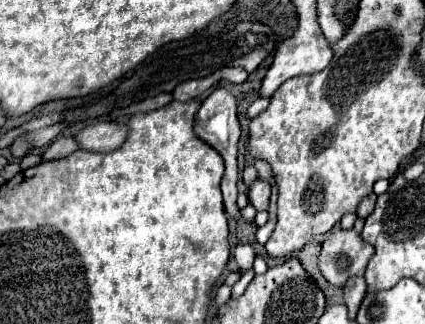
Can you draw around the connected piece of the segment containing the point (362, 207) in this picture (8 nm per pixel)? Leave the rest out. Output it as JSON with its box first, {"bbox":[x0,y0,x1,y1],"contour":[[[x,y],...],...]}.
{"bbox":[357,193,377,217],"contour":[[[371,193],[371,195],[367,195],[361,203],[359,203],[359,209],[357,209],[357,215],[359,217],[367,217],[371,211],[373,211],[373,207],[375,207],[375,199],[377,199],[377,195],[375,193]]]}

